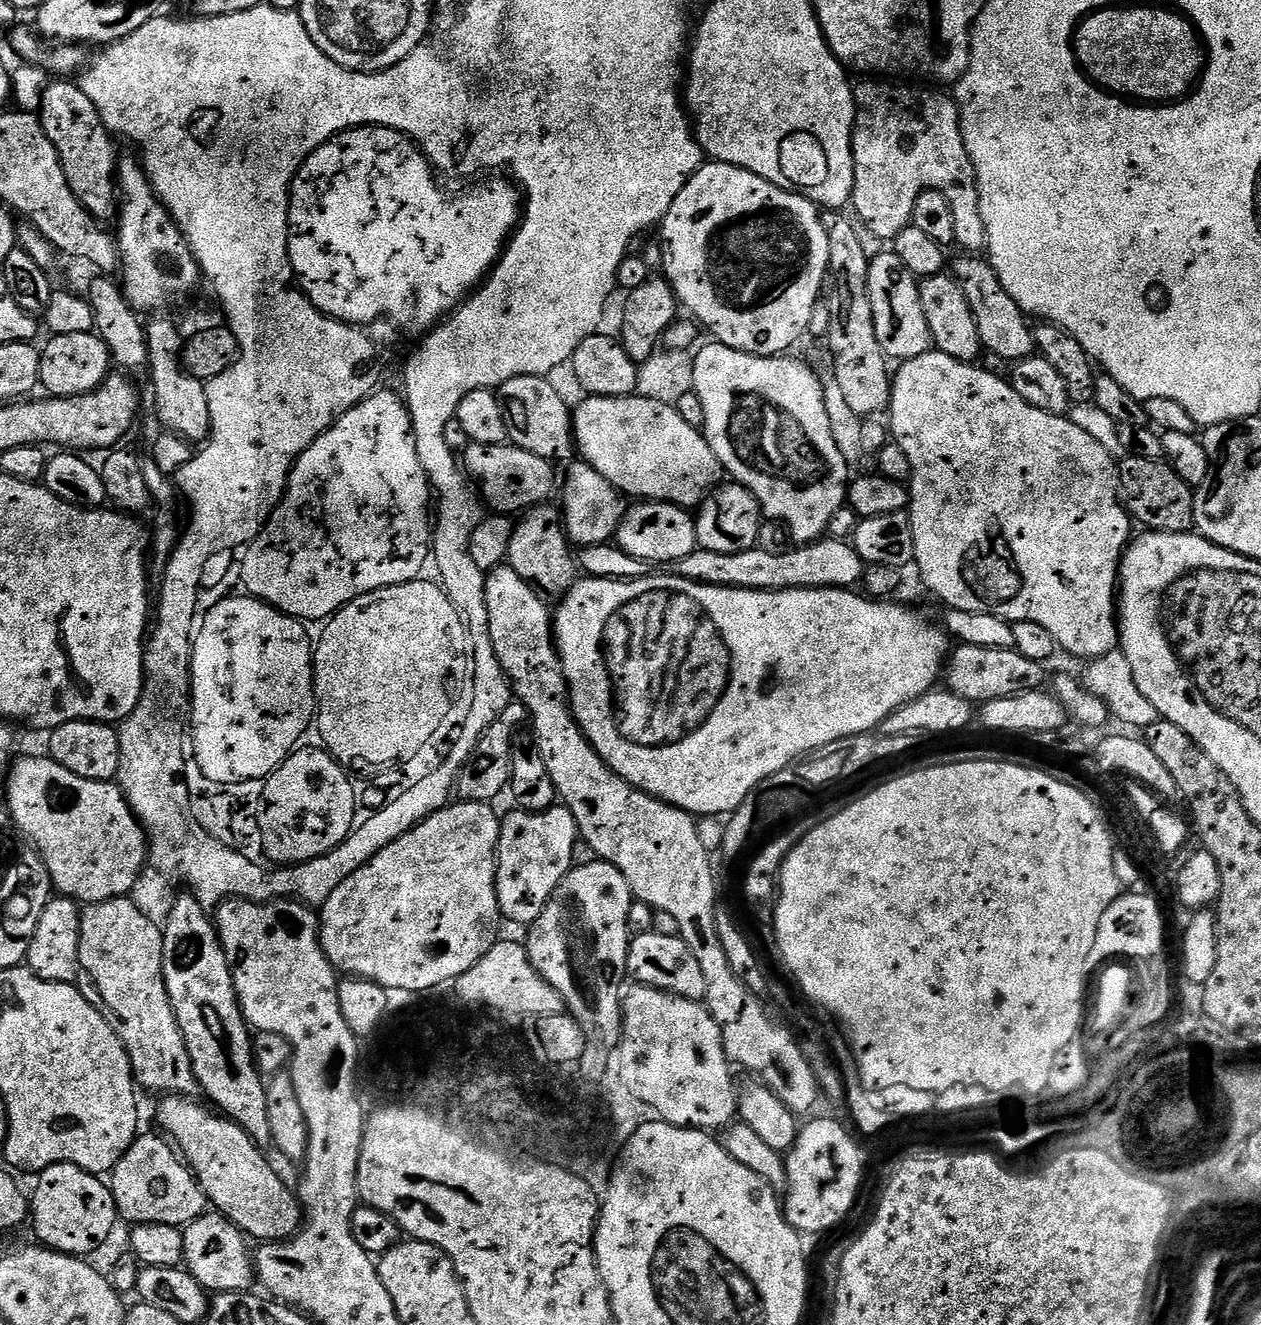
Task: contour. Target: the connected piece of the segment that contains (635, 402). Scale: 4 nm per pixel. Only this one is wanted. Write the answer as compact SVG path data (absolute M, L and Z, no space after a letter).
M637 394L588 396L572 412L575 447L584 463L598 470L625 497L699 509L721 483L722 469L703 431L675 410L671 404Z

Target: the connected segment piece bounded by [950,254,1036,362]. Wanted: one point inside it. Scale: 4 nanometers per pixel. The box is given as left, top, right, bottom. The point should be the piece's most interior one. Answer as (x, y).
(1003, 327)

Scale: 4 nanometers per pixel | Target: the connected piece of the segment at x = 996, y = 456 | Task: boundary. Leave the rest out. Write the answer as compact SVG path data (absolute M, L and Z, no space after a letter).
M929 351L927 356L919 356L918 358L910 358L903 361L899 365L900 368L895 369L892 376L892 403L890 405L890 413L892 412L892 420L890 419L890 436L898 446L902 446L902 450L906 454L906 458L912 467L910 477L910 487L908 488L908 506L907 514L912 523L914 530L914 568L920 571L920 576L924 579L924 584L941 600L942 603L948 604L949 609L957 608L963 612L977 612L978 614L990 614L993 618L1000 616L1007 622L1038 622L1038 626L1043 626L1051 636L1056 639L1056 647L1061 653L1069 652L1072 656L1077 656L1083 662L1091 662L1098 659L1100 656L1106 655L1112 649L1115 649L1118 644L1118 577L1120 575L1120 559L1124 557L1124 549L1128 547L1133 539L1134 521L1129 516L1124 505L1120 503L1120 477L1118 475L1118 460L1117 457L1112 457L1108 453L1108 448L1096 436L1091 436L1086 429L1080 424L1075 424L1072 418L1068 416L1055 416L1054 414L1046 414L1042 410L1038 410L1034 406L1030 406L1022 398L1018 398L1018 394L1012 389L1011 383L1006 382L1000 376L995 376L992 372L987 372L984 368L976 368L975 363L965 362L963 360L952 360L950 354L945 352Z

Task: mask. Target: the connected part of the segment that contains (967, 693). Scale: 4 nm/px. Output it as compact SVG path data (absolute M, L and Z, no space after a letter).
M960 644L951 649L942 673L943 679L948 679L947 691L972 701L973 705L983 706L989 700L1021 696L1024 692L1034 692L1041 687L1044 680L1044 664L1034 662L1030 658L1022 658L1011 647L998 650L994 646L978 646Z

